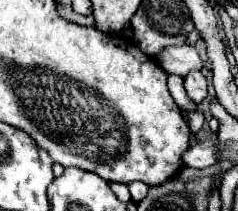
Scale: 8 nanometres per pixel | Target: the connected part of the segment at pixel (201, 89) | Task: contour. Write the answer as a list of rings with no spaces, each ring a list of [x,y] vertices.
[[[192,70],[192,74],[188,74],[184,78],[184,88],[188,92],[188,96],[198,104],[202,102],[206,96],[208,96],[208,90],[206,90],[206,78],[198,72],[198,70]]]

